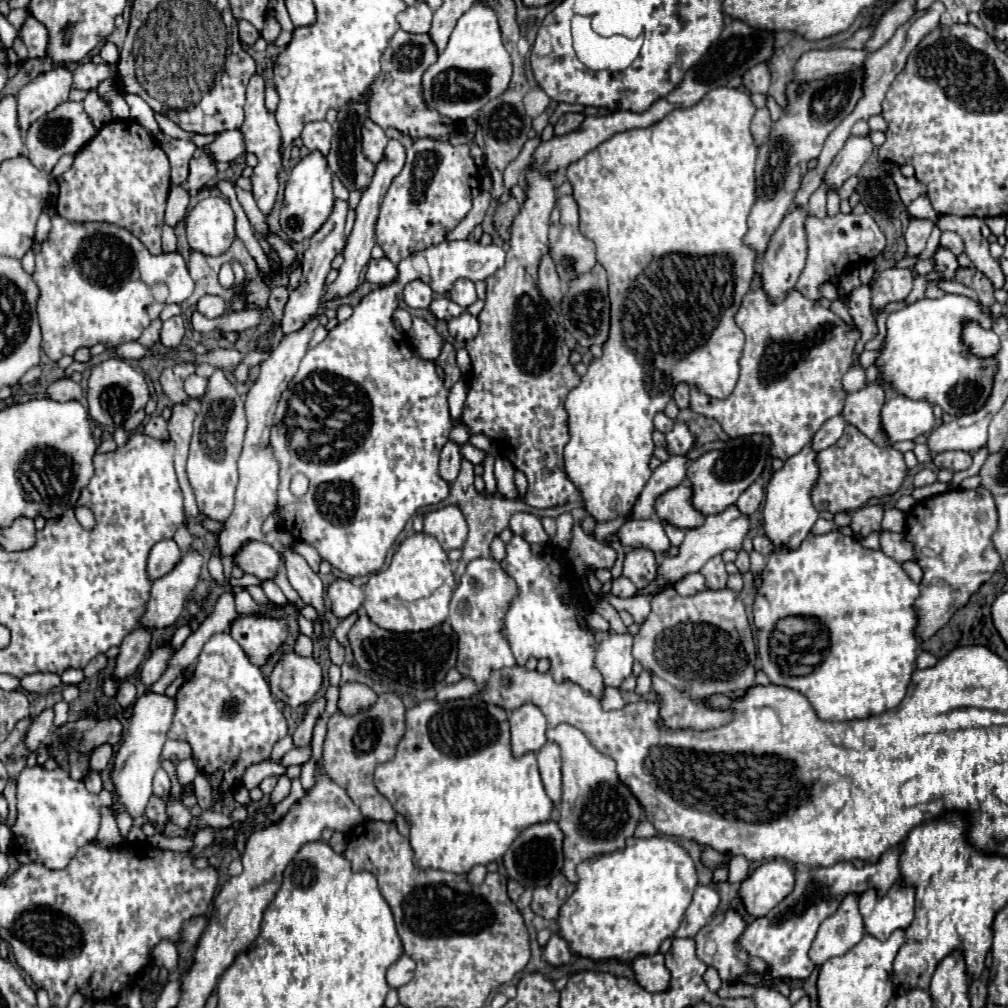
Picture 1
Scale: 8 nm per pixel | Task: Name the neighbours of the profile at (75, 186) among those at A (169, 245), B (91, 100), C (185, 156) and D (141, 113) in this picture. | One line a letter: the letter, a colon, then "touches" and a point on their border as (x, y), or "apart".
A: touches (160, 239)
B: touches (105, 123)
C: touches (167, 157)
D: touches (142, 126)

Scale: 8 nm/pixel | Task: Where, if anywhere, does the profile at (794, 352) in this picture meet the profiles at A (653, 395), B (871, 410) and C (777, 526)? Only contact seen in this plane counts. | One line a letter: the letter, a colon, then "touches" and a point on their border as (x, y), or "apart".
A: touches (739, 358)
B: touches (844, 403)
C: touches (798, 451)

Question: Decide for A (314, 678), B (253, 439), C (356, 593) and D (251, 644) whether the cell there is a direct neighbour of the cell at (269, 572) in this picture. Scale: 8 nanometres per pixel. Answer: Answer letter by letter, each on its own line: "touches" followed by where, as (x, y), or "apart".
A: apart
B: touches (259, 541)
C: apart
D: apart

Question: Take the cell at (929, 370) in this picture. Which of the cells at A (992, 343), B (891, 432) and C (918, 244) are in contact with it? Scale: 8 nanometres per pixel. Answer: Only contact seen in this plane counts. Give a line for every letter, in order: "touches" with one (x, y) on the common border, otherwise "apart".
A: touches (967, 344)
B: touches (918, 399)
C: apart

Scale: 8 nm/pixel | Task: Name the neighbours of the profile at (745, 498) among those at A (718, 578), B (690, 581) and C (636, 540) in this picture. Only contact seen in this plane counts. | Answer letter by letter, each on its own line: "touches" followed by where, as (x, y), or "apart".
A: apart
B: apart
C: apart

